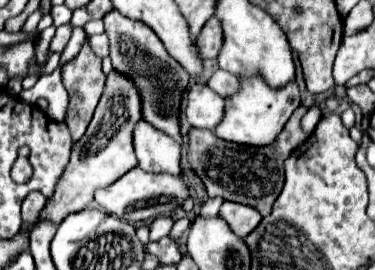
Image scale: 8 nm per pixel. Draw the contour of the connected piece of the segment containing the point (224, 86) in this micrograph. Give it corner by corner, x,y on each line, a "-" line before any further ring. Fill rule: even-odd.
216,70
216,72
212,74
212,78
208,80
208,86
210,86
214,92
218,92
222,98
226,98
226,96
230,96
230,94
234,94
234,92
238,90
238,78
232,76
230,72

